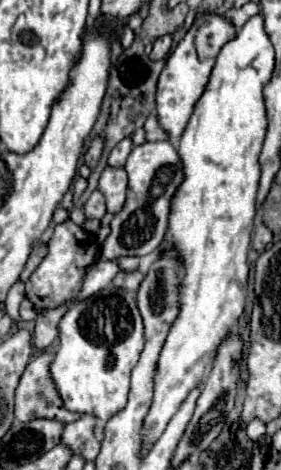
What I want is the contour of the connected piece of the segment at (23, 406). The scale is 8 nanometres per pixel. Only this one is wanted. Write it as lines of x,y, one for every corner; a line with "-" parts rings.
42,352
26,366
16,388
16,420
30,422
34,418
50,418
68,424
80,418
80,414
74,414
62,406
62,400
56,394
54,382
48,374
50,360
52,352

